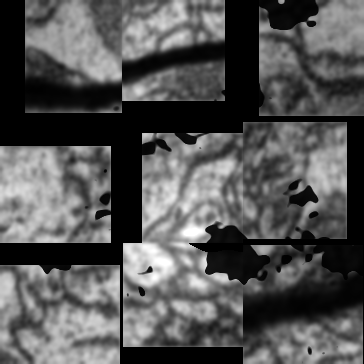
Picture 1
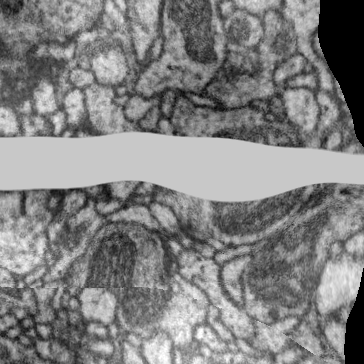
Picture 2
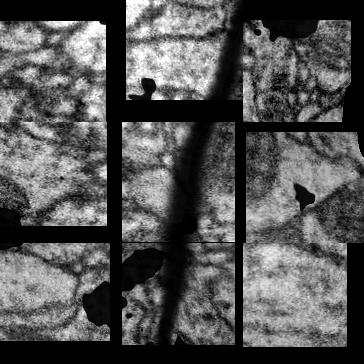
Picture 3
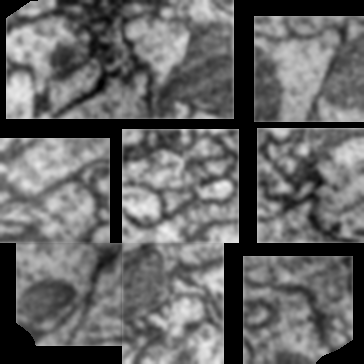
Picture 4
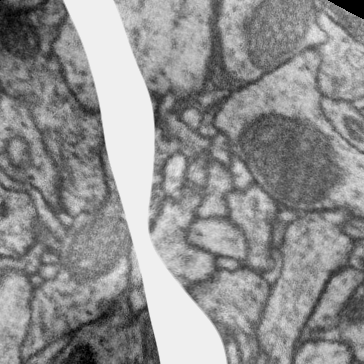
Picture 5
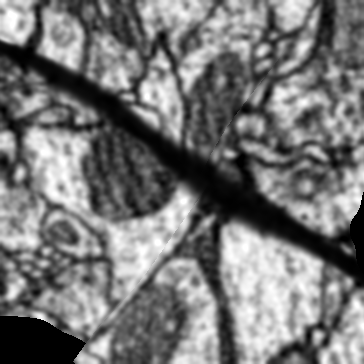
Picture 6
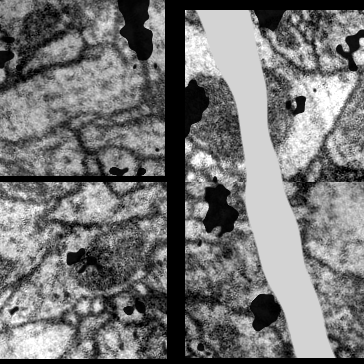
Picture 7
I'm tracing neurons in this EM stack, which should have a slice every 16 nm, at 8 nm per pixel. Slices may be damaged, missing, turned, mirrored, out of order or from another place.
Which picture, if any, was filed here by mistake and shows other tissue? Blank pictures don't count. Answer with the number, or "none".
2

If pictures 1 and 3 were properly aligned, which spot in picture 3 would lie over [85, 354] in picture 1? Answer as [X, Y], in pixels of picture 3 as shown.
[178, 49]

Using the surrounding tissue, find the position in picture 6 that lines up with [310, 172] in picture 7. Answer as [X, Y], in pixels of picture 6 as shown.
[198, 226]

